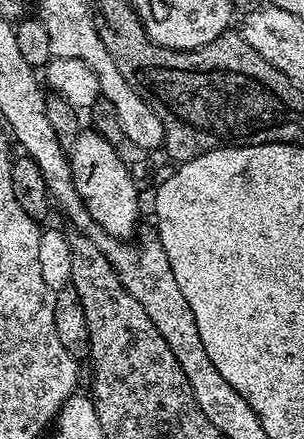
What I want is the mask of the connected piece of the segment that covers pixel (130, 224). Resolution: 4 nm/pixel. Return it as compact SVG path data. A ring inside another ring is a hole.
M82 130L75 144L68 148L70 173L76 186L76 194L84 202L88 214L100 225L108 236L126 238L138 224L139 185L130 176L120 154L97 130Z

